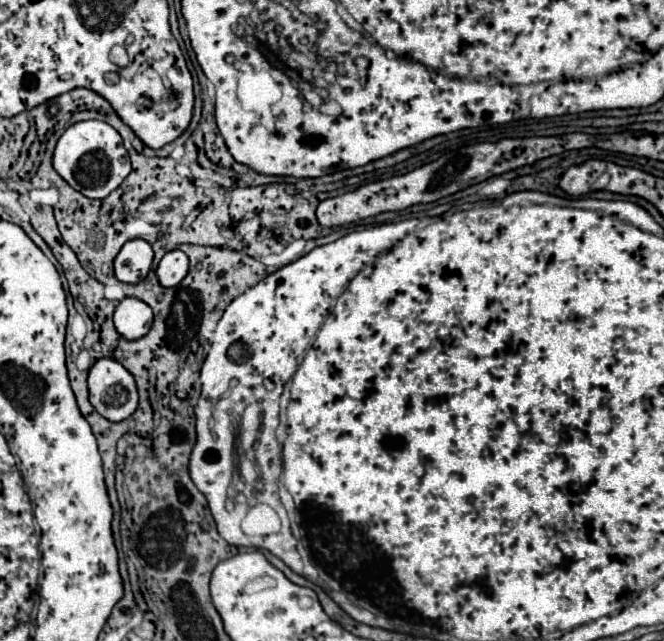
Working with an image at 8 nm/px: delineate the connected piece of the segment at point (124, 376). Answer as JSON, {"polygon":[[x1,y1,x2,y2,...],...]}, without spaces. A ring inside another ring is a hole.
{"polygon":[[115,359,97,361,89,371,89,401,105,419,125,421,139,403,133,375]]}

